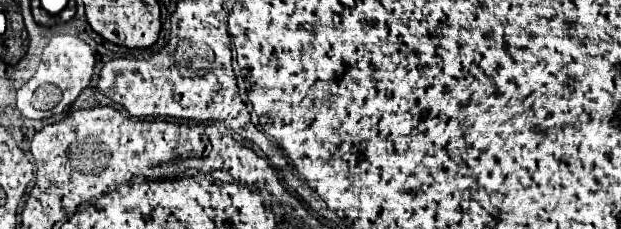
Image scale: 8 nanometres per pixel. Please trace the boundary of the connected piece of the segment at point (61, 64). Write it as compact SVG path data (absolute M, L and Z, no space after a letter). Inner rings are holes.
M71 34L53 36L43 50L41 64L35 76L17 90L17 108L25 118L35 118L35 120L63 112L69 104L75 102L81 90L89 86L93 70L95 70L95 54L89 48L89 44Z

